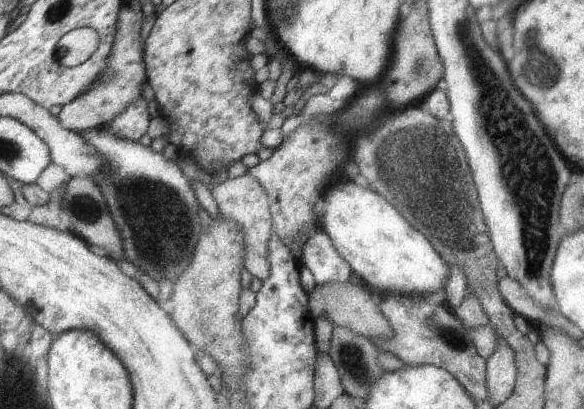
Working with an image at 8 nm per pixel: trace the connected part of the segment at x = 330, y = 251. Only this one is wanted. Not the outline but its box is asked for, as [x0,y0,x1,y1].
[299,230,353,286]

